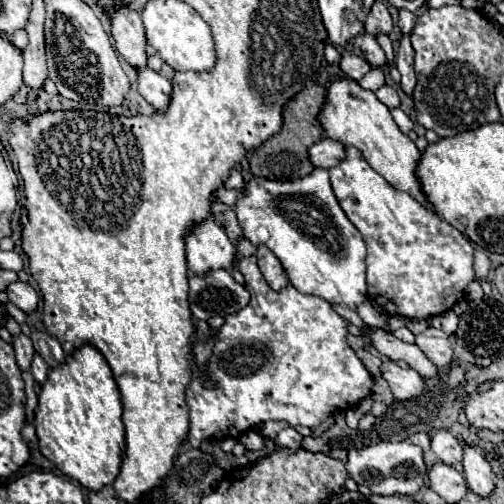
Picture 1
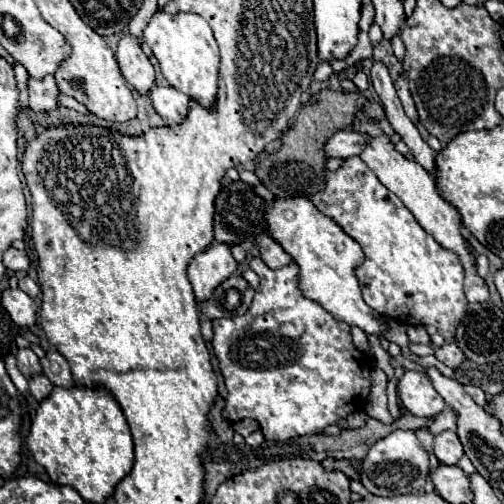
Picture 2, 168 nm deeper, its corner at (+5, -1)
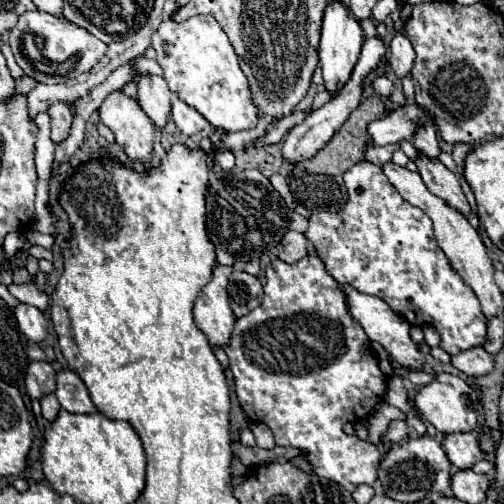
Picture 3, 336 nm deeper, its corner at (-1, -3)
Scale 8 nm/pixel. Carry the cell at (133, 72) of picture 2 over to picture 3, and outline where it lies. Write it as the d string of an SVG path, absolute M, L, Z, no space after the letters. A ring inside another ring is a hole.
M141 75L137 79L137 101L157 127L163 127L171 119L169 99L171 99L171 91L163 77Z

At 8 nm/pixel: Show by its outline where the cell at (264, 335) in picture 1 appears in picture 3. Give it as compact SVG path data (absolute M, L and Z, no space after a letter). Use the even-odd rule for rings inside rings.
M307 255L303 257L301 261L297 263L283 263L279 259L271 261L265 269L265 275L267 275L267 283L265 283L265 295L263 295L263 301L257 309L253 309L249 315L245 317L239 317L235 321L235 329L231 333L231 341L229 345L225 347L225 353L229 357L229 365L231 365L231 373L233 373L233 379L235 379L235 391L237 391L237 399L239 399L239 405L241 409L245 411L247 419L249 421L259 421L259 423L265 423L273 435L275 435L275 443L277 445L293 445L297 449L305 449L309 453L313 453L313 469L319 477L325 477L325 479L331 479L335 483L339 483L341 487L345 487L347 491L353 491L357 485L361 483L367 483L367 485L373 485L375 479L377 479L377 469L379 469L379 459L381 459L381 453L379 453L379 447L377 445L371 445L367 441L361 441L357 437L347 437L343 433L343 425L345 421L359 421L359 419L365 419L373 407L383 399L385 391L387 391L387 377L381 373L379 369L379 361L373 357L371 353L371 341L369 337L365 335L365 331L361 329L361 325L357 321L353 321L353 317L347 313L347 303L345 303L345 297L343 297L343 291L341 291L341 285L327 273L323 261L317 257L317 255Z

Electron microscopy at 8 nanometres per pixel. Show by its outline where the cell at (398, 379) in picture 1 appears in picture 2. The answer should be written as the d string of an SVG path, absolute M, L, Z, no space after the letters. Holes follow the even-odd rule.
M405 371L399 381L399 397L415 417L435 419L445 409L445 399L435 391L425 371Z

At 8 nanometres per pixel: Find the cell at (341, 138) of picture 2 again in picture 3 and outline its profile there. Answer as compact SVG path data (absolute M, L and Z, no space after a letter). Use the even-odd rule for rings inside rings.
M403 105L387 113L387 117L371 121L367 125L367 135L373 145L391 145L401 139L411 139L419 121L431 123L431 119L417 105Z

